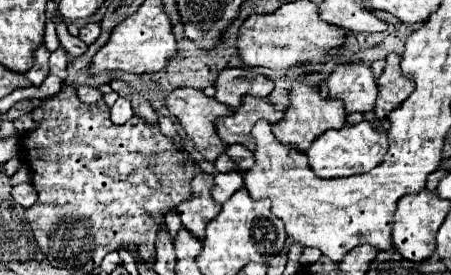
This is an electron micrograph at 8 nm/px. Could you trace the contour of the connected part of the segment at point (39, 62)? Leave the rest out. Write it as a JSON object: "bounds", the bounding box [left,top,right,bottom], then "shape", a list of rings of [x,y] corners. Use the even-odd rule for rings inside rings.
{"bounds":[26,45,50,85],"shape":[[[40,45],[40,47],[36,47],[38,51],[34,53],[34,65],[32,65],[32,69],[28,69],[26,71],[26,77],[34,83],[34,85],[40,85],[42,81],[44,81],[44,77],[48,75],[48,55],[50,55],[50,51],[44,47],[44,45]]]}

